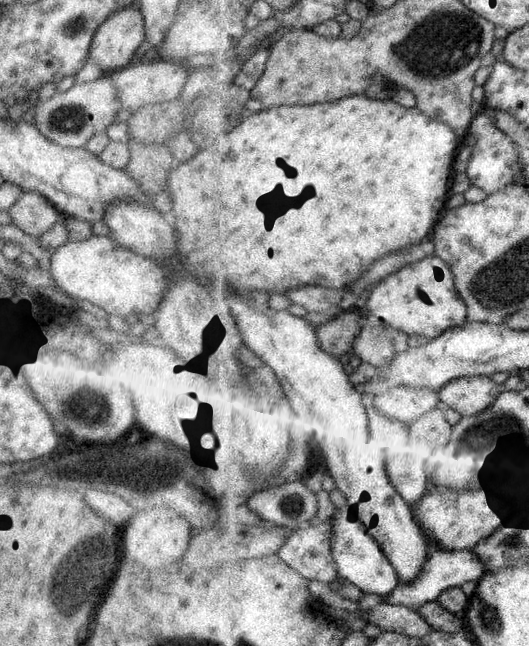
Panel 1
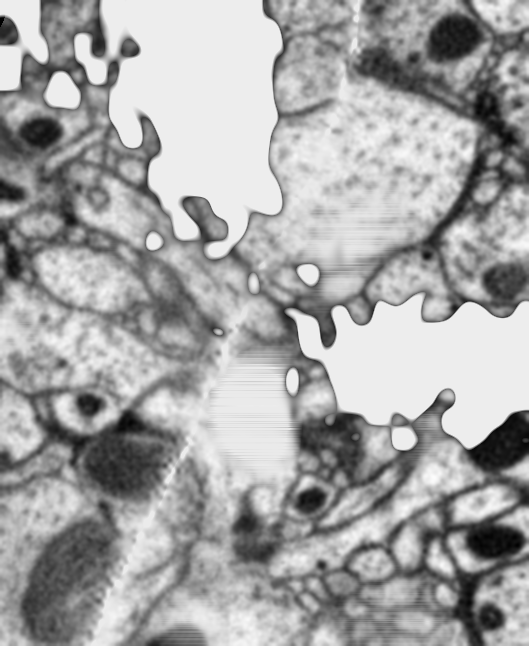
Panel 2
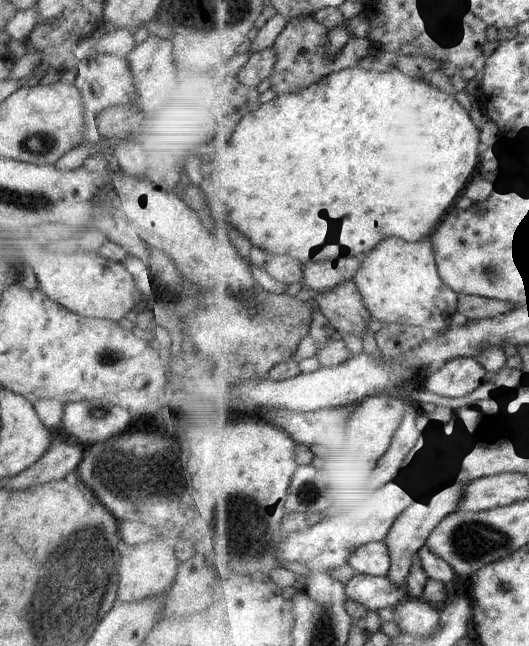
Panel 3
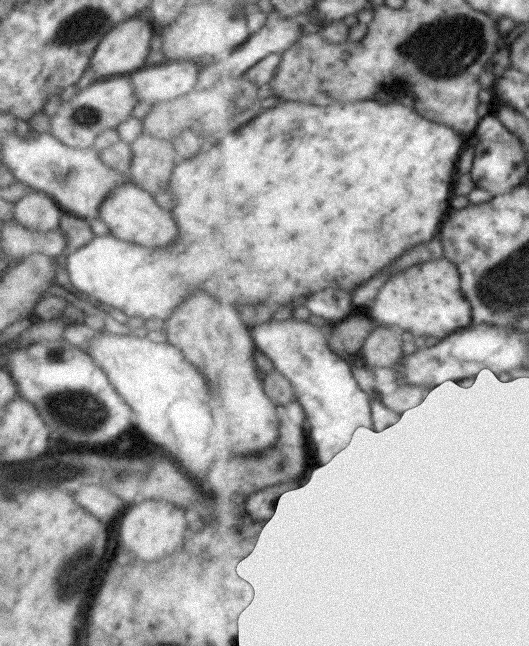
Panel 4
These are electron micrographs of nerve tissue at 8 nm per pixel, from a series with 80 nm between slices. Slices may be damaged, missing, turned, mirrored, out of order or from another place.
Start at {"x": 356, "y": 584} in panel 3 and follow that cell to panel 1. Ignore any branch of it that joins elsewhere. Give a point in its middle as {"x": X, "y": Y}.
{"x": 445, "y": 569}

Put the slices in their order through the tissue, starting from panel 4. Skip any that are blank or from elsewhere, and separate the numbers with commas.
4, 1, 2, 3

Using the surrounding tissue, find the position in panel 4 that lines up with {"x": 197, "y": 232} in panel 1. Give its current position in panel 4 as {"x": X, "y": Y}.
{"x": 202, "y": 233}

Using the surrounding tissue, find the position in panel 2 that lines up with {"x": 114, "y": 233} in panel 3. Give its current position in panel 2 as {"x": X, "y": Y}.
{"x": 108, "y": 225}

